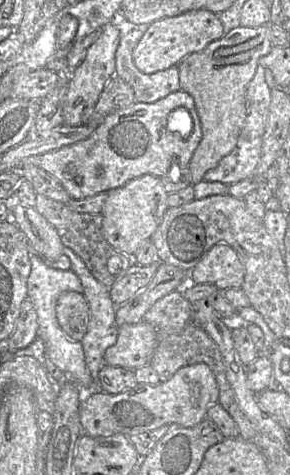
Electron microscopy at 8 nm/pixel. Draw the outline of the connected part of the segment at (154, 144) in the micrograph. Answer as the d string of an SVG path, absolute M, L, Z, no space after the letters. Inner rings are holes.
M180 90L154 103L135 102L120 109L98 124L87 139L44 154L29 156L22 164L42 168L60 181L71 199L81 200L121 187L146 174L162 178L172 167L188 167L201 139L202 125L194 99ZM178 108L186 109L193 120L193 130L186 138L167 130L168 116Z

